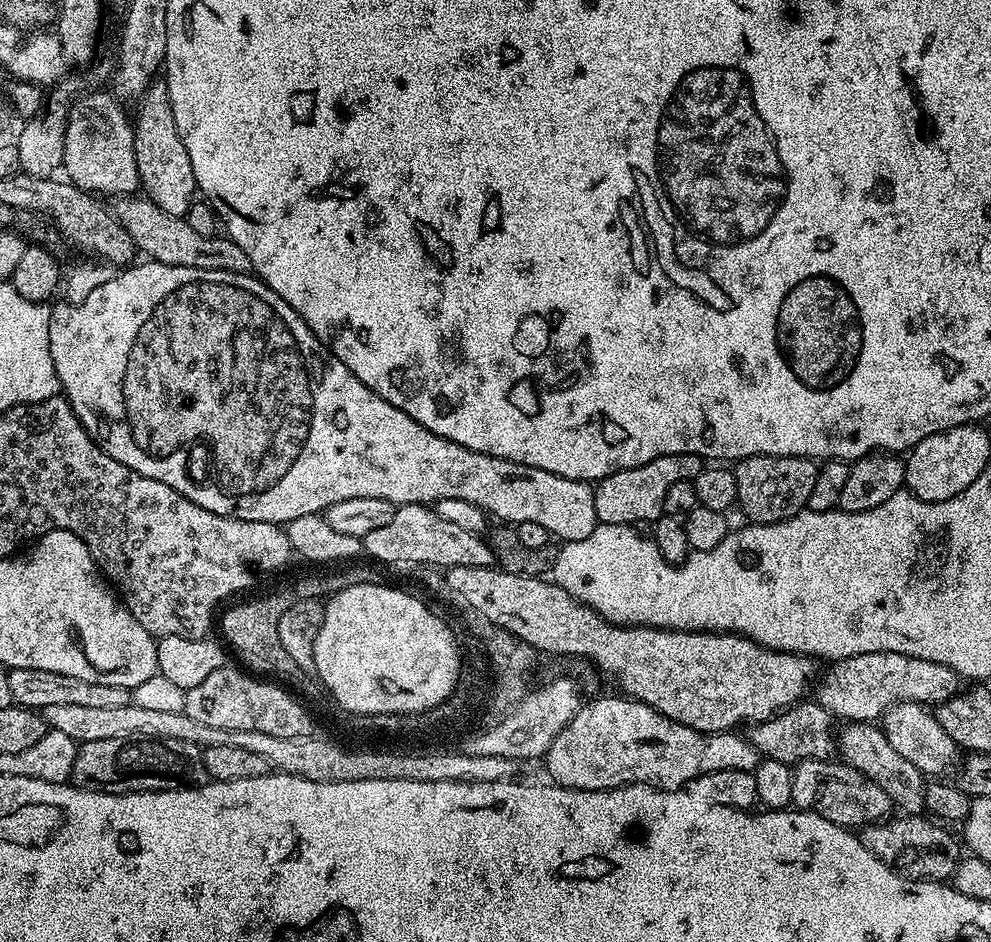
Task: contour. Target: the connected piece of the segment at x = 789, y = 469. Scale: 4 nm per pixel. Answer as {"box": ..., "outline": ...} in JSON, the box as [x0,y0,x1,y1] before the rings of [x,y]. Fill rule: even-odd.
{"box":[734,456,817,524],"outline":[[[751,456],[741,460],[734,468],[738,484],[736,504],[748,515],[747,519],[753,524],[773,524],[779,520],[788,520],[792,516],[797,516],[808,507],[817,467],[817,461],[810,460],[806,456]]]}

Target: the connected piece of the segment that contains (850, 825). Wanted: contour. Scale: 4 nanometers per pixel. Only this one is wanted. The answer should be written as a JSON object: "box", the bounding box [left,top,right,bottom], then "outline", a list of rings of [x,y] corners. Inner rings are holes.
{"box":[792,758,894,830],"outline":[[[836,758],[804,760],[792,768],[792,804],[799,811],[813,812],[849,830],[866,824],[879,824],[894,808],[882,786],[874,786],[866,774]]]}

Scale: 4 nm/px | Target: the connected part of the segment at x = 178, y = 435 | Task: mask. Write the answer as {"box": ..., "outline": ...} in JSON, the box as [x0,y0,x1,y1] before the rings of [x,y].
{"box":[50,262,597,542],"outline":[[[136,262],[127,269],[128,284],[113,274],[108,282],[98,286],[72,312],[64,311],[52,323],[50,329],[50,356],[54,358],[54,370],[60,379],[63,395],[70,402],[82,426],[92,436],[92,441],[103,452],[110,454],[122,466],[130,466],[146,478],[166,482],[178,494],[190,498],[202,510],[210,510],[219,516],[229,516],[250,522],[270,522],[286,526],[294,518],[306,514],[323,513],[334,502],[346,502],[346,498],[386,498],[394,505],[435,505],[442,498],[462,498],[478,506],[489,517],[509,520],[512,526],[522,522],[538,522],[546,526],[549,537],[560,542],[581,540],[590,534],[597,523],[594,514],[593,485],[586,480],[562,478],[550,474],[550,470],[538,470],[534,466],[519,464],[506,458],[494,458],[458,446],[414,422],[410,414],[402,414],[398,406],[390,406],[386,398],[374,394],[352,371],[344,365],[327,344],[312,333],[310,326],[285,300],[263,280],[252,274],[234,274],[226,270],[194,270],[186,266],[166,266],[155,262]]]}

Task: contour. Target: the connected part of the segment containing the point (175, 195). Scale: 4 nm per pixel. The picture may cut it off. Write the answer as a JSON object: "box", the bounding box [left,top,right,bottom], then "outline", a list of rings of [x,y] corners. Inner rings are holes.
{"box":[134,79,198,217],"outline":[[[163,79],[152,81],[148,91],[138,101],[136,116],[134,112],[134,158],[138,162],[138,174],[140,175],[140,188],[143,195],[153,200],[166,214],[187,217],[190,206],[197,199],[198,189],[194,178],[194,166],[190,166],[190,154],[186,154],[186,146],[182,146],[182,138],[178,138],[178,126],[174,126],[174,110],[170,106],[168,97],[168,85]]]}

